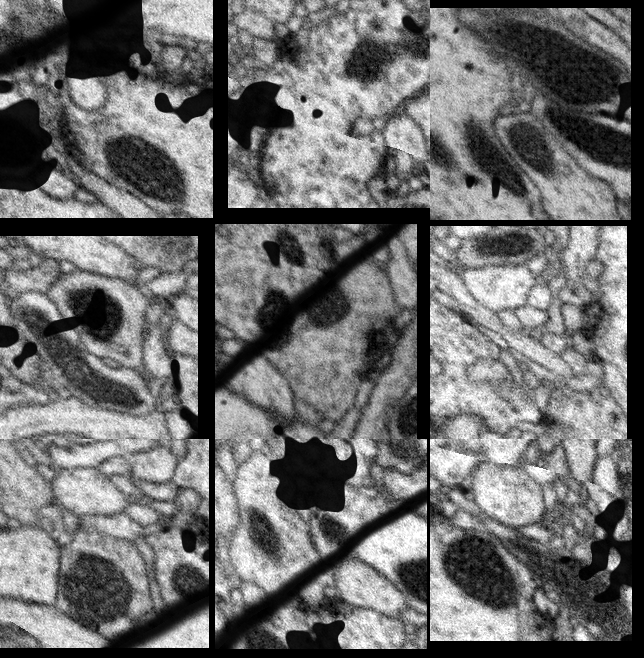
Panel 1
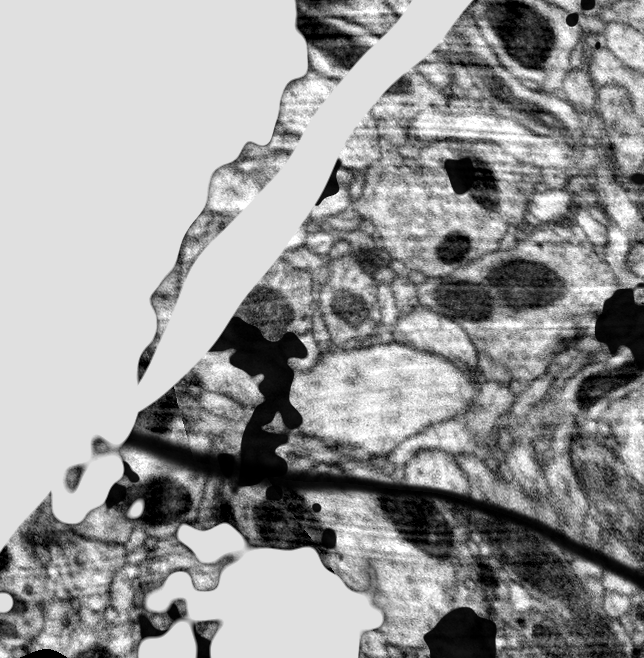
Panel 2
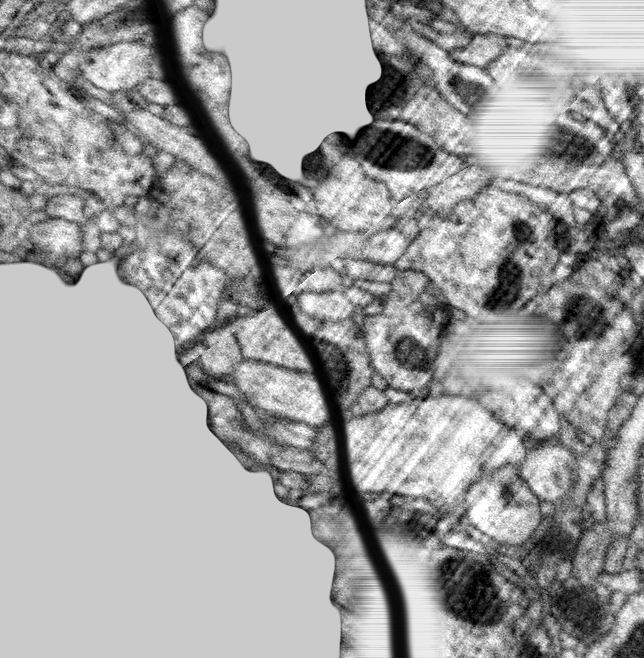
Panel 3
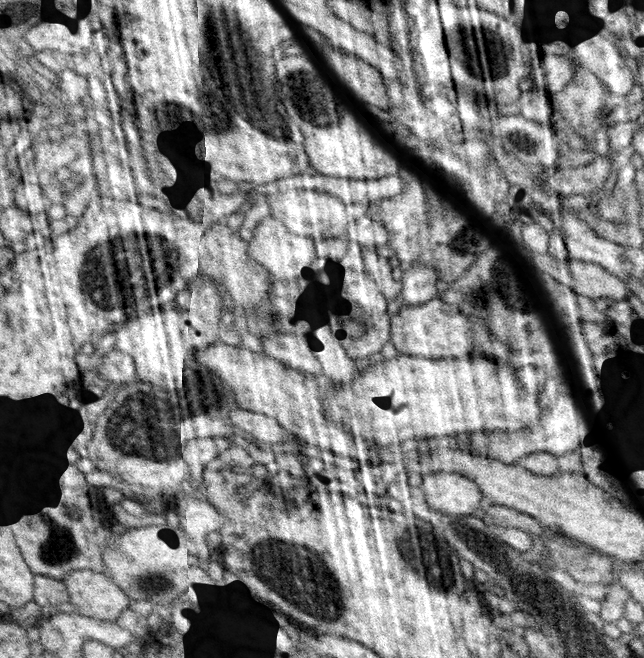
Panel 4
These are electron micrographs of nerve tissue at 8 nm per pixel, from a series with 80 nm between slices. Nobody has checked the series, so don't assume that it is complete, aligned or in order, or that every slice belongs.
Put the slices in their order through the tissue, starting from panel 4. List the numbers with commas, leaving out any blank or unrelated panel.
4, 2, 1, 3

